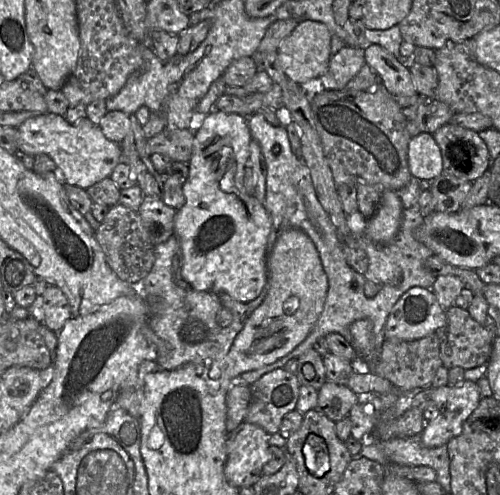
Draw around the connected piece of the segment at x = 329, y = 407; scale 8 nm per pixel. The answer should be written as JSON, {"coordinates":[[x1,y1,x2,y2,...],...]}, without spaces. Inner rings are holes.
{"coordinates":[[327,380,318,390,316,409,337,422,348,416,349,411,357,402,357,394,347,385]]}

